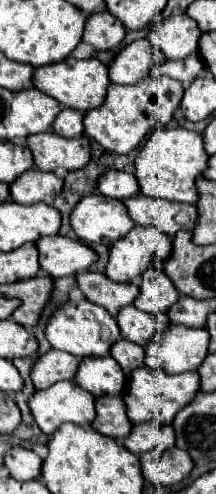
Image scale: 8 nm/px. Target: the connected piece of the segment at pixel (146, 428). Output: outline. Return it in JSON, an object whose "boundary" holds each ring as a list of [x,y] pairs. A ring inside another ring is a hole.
{"boundary":[[[158,421],[132,425],[132,431],[126,435],[124,445],[134,455],[142,455],[150,449],[164,451],[174,447],[174,429],[172,425],[158,425]]]}

